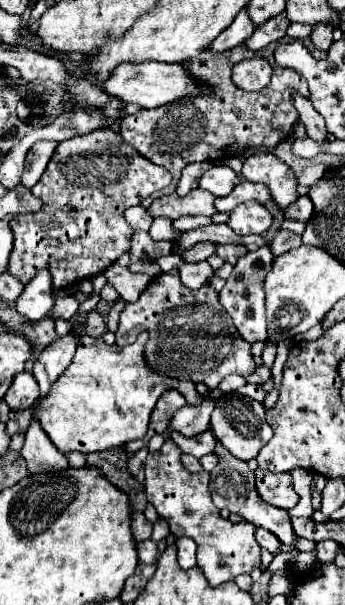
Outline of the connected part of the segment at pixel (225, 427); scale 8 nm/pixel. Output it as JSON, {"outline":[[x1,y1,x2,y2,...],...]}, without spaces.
{"outline":[[222,395,212,413,212,433,238,459,250,461,272,439,272,429,264,417,264,405,242,395]]}

